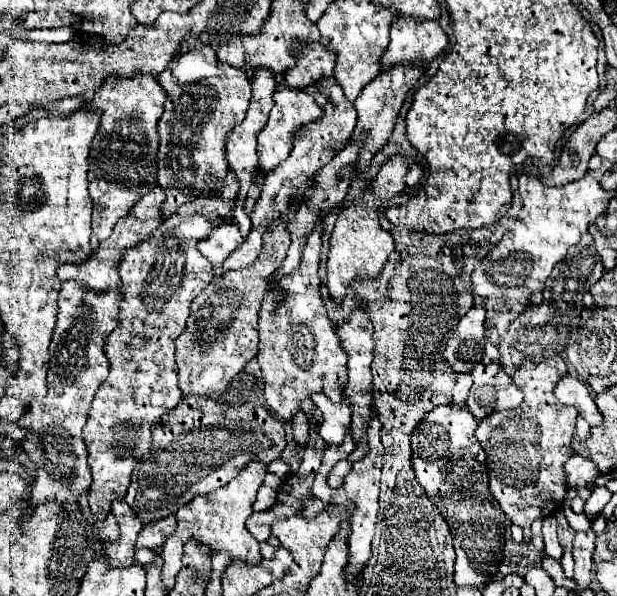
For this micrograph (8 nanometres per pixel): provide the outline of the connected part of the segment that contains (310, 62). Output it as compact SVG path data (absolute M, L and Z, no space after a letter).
M319 42L291 44L291 56L297 60L293 68L283 72L283 82L289 88L303 90L311 84L317 84L321 78L331 78L335 68L335 52L323 48Z

